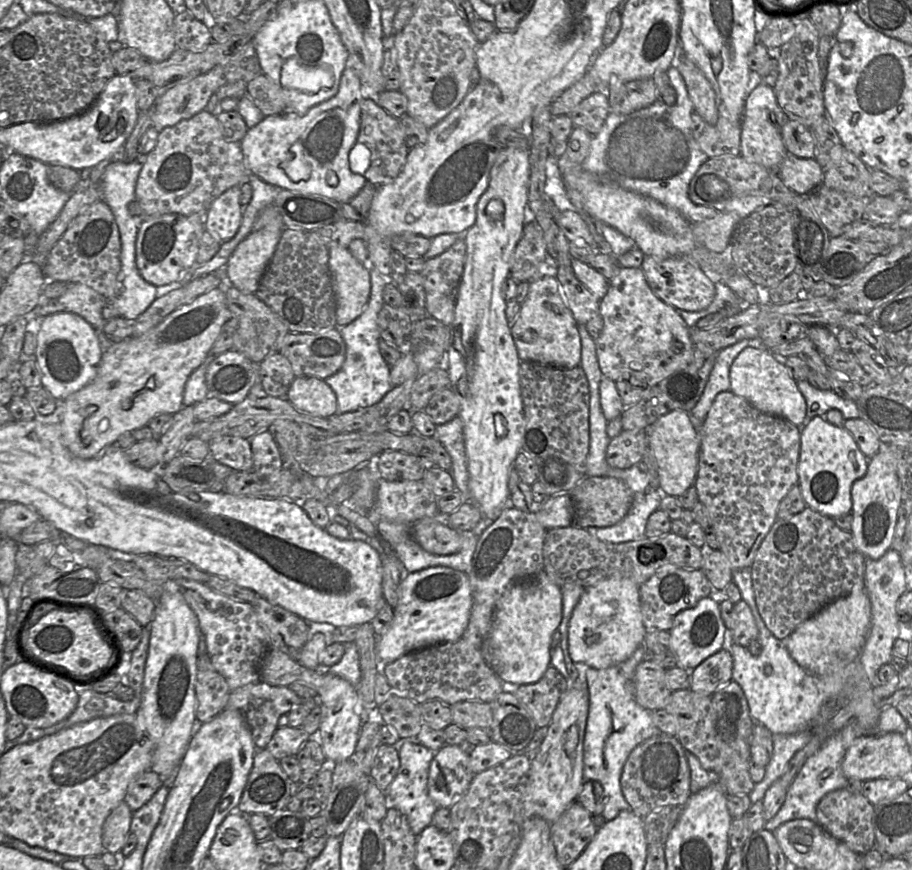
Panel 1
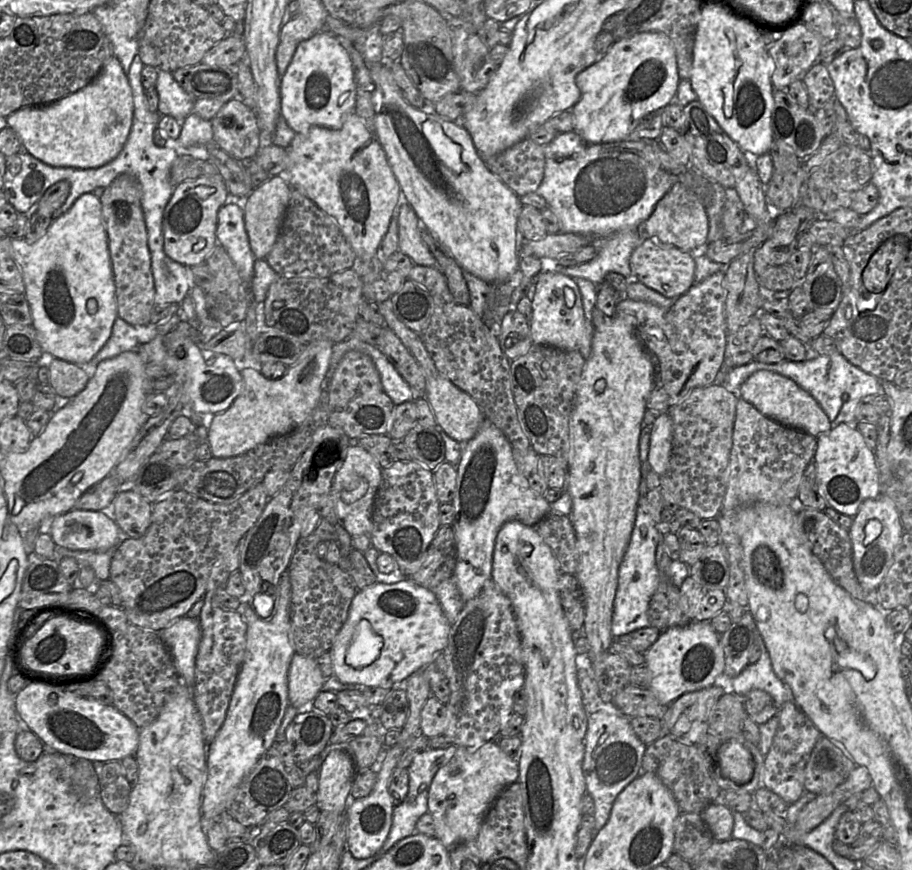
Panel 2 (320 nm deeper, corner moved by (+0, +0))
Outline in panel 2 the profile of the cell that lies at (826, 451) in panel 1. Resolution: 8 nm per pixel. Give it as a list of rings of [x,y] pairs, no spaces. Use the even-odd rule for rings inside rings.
[[[840,423],[829,432],[820,434],[813,461],[817,468],[819,493],[836,511],[855,517],[863,501],[881,495],[875,453],[857,428]]]

